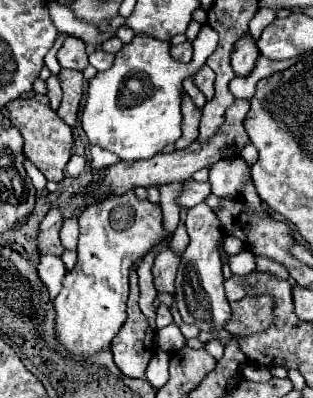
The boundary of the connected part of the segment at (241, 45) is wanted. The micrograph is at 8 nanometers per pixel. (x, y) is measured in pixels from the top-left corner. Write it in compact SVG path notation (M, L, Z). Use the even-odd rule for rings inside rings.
M245 33L233 47L231 53L231 67L235 75L249 75L259 59L259 49L249 33Z

